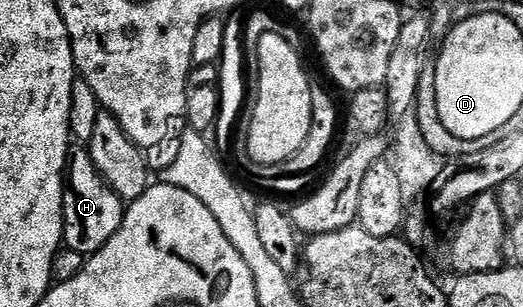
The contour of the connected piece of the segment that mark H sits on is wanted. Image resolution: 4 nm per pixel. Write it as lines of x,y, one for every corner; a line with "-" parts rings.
86,147
71,148
66,156
62,190
62,240
65,248
83,255
100,251
122,225
124,202
106,186

